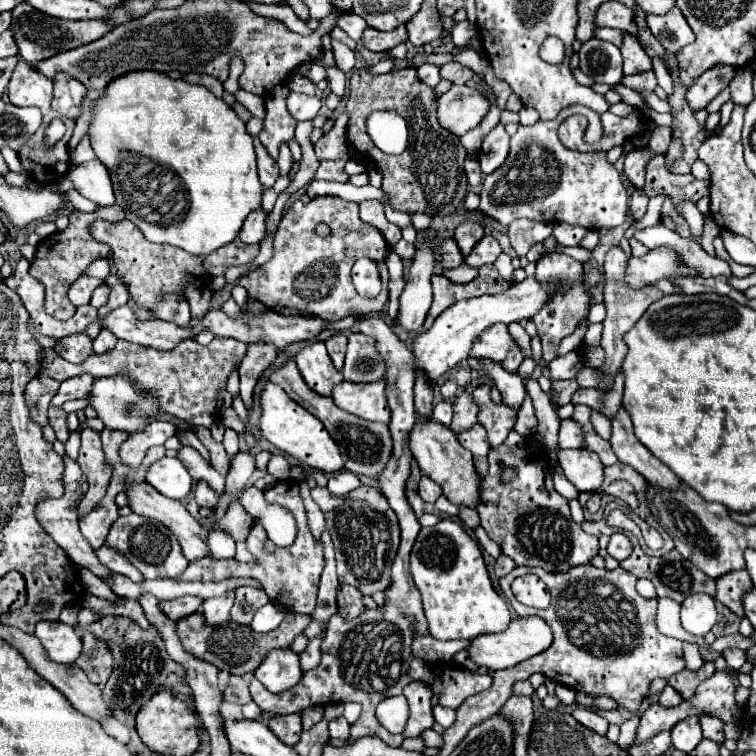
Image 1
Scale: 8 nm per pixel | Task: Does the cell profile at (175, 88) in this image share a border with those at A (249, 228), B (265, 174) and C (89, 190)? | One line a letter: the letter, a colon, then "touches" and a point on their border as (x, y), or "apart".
A: touches (245, 219)
B: touches (256, 162)
C: touches (109, 176)

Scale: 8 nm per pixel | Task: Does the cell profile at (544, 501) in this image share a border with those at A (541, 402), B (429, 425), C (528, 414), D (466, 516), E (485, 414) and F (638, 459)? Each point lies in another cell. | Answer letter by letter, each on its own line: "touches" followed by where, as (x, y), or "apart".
A: touches (539, 441)
B: touches (478, 493)
C: touches (522, 433)
D: touches (477, 514)
E: touches (504, 440)
F: apart

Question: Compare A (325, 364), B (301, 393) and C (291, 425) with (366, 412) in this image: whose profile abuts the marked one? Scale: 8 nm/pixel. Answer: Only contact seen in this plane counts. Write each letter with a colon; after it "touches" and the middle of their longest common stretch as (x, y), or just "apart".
A: touches (333, 386)
B: touches (356, 414)
C: apart

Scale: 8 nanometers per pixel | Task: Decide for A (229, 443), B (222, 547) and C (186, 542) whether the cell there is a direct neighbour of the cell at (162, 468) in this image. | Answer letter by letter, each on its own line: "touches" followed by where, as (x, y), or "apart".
A: apart
B: apart
C: touches (160, 492)

